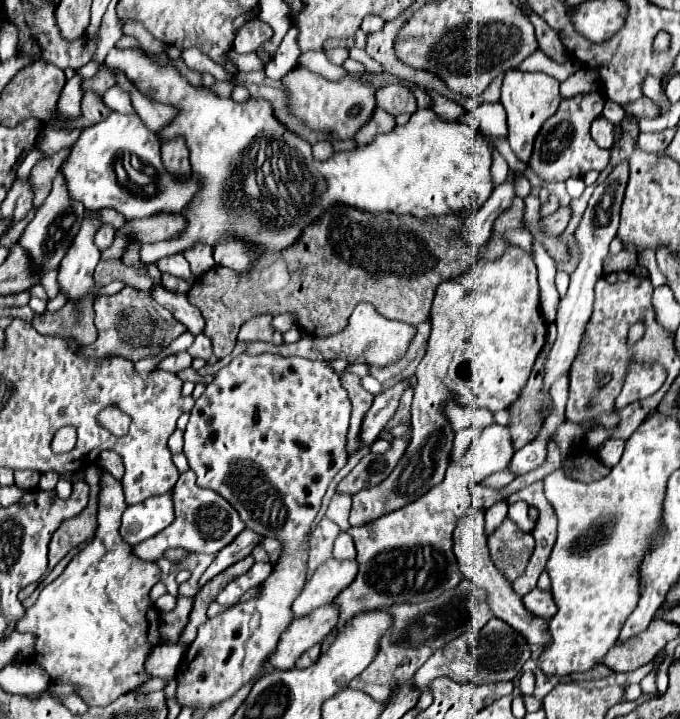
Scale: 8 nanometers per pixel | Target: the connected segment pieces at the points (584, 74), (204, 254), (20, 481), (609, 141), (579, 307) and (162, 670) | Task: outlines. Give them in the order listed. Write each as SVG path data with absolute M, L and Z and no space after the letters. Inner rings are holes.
M577 70L567 80L561 82L563 98L571 98L579 92L593 92L593 90L597 90L597 82L595 82L595 74L591 74L591 70Z
M193 246L191 250L185 250L185 258L191 264L193 274L199 278L201 274L205 274L211 266L215 266L213 260L213 248L209 246Z
M17 470L15 472L15 486L19 488L37 488L41 478L41 472L33 472L33 470Z
M597 118L591 124L591 136L601 148L611 148L613 146L613 124L607 118Z
M627 162L613 168L613 172L595 188L595 192L589 200L589 206L575 230L575 242L579 248L579 264L577 264L575 272L571 274L571 284L567 290L567 296L559 304L559 314L557 314L559 330L557 330L557 340L545 360L545 376L543 376L543 388L541 388L543 392L549 392L553 382L569 370L569 366L577 354L577 346L581 342L587 318L591 316L591 310L593 310L593 286L603 274L603 260L609 254L609 244L617 234L619 210L621 210L625 184L627 184Z
M181 644L157 646L149 654L149 658L145 662L145 670L151 674L151 678L173 680L177 666L183 658L183 652L185 652L185 646L181 646Z

